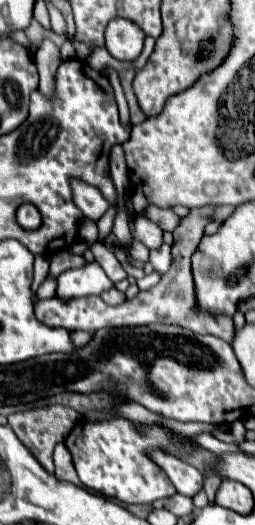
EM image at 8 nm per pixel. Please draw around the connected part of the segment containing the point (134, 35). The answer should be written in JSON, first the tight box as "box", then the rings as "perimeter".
{"box":[105,18,145,60],"perimeter":[[[125,18],[111,20],[105,30],[105,46],[117,60],[135,60],[143,50],[145,32]]]}

